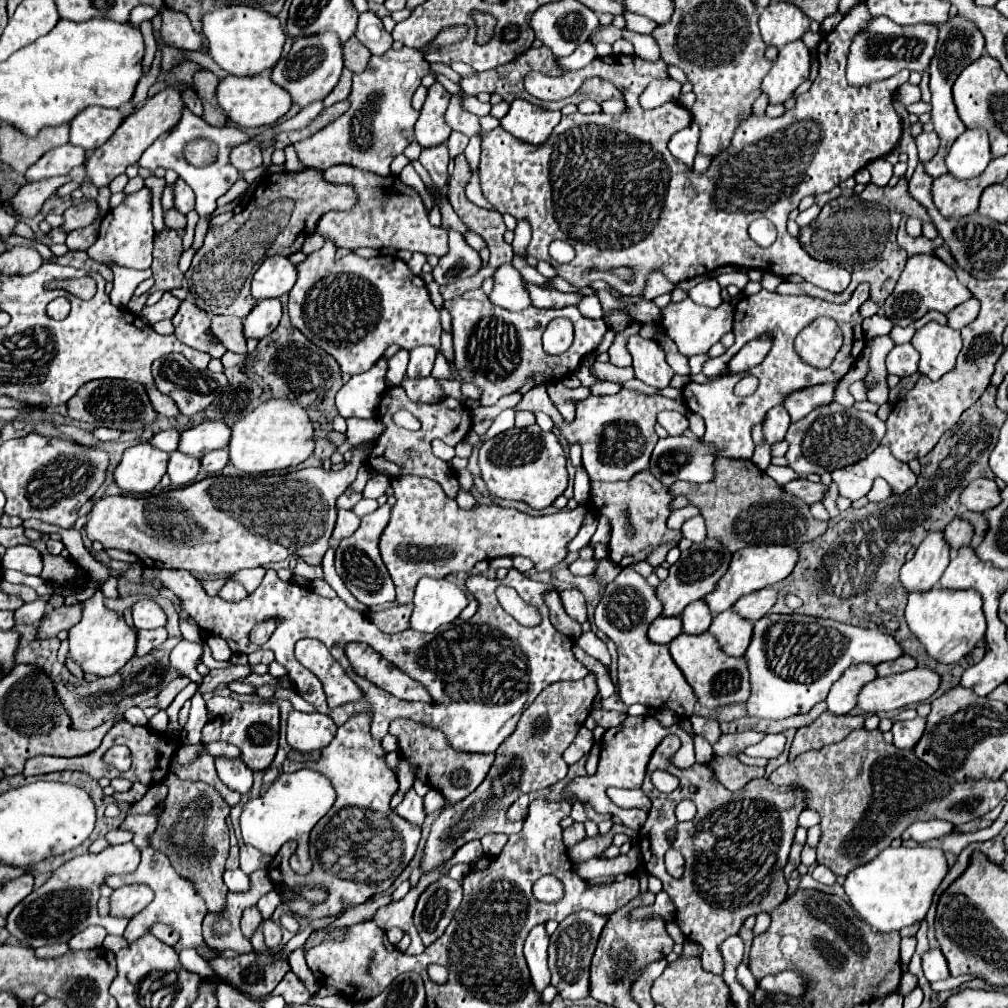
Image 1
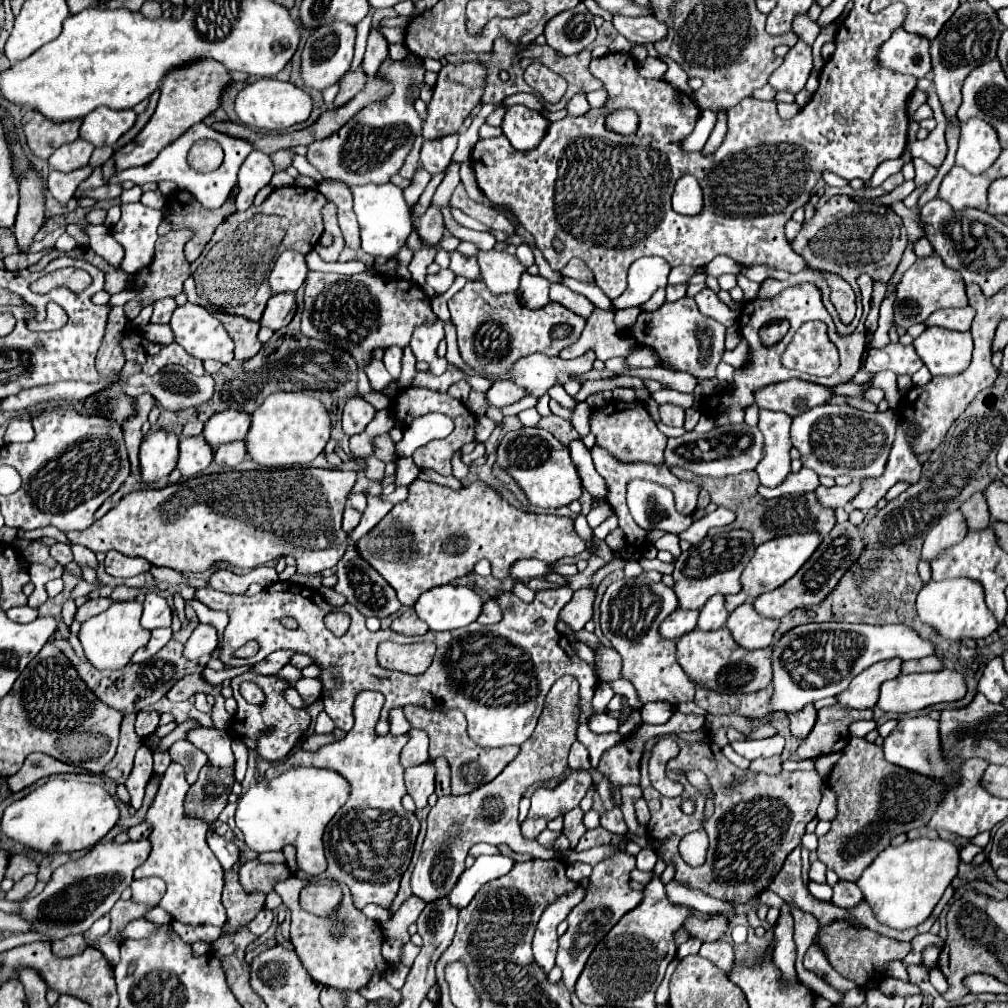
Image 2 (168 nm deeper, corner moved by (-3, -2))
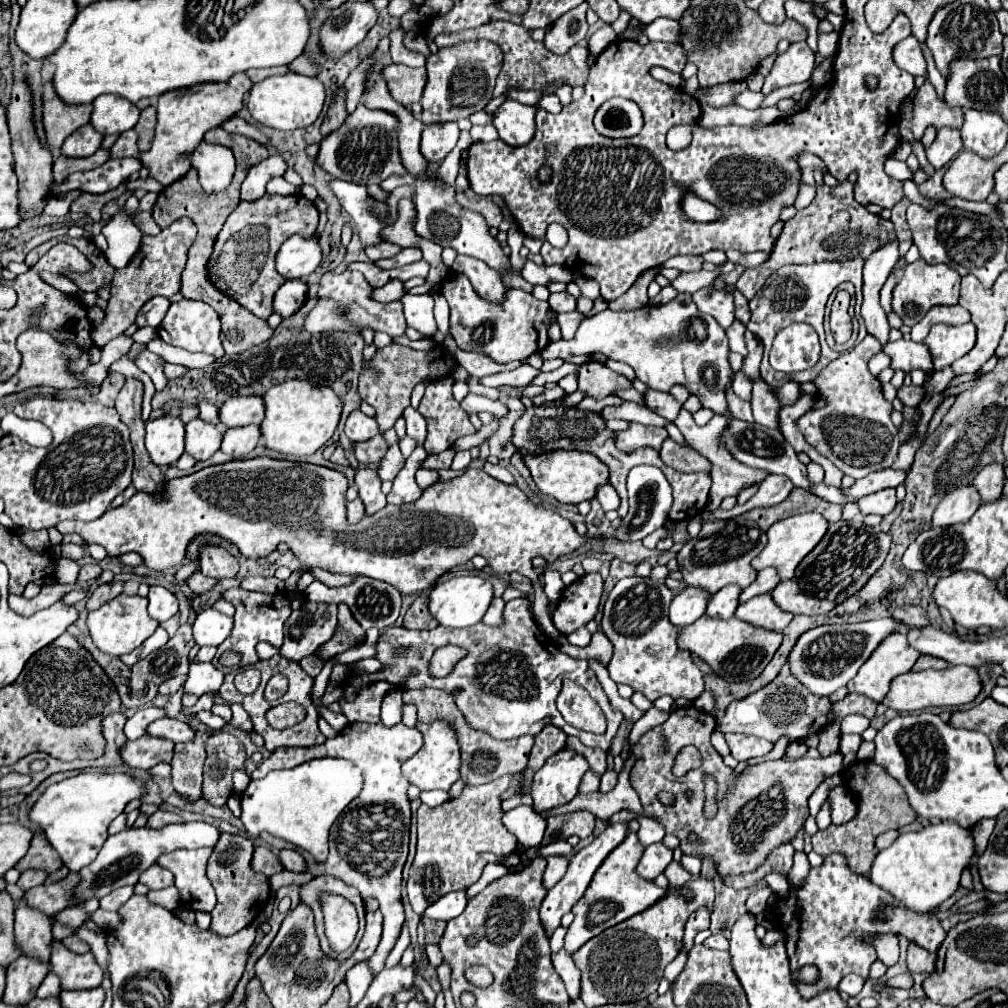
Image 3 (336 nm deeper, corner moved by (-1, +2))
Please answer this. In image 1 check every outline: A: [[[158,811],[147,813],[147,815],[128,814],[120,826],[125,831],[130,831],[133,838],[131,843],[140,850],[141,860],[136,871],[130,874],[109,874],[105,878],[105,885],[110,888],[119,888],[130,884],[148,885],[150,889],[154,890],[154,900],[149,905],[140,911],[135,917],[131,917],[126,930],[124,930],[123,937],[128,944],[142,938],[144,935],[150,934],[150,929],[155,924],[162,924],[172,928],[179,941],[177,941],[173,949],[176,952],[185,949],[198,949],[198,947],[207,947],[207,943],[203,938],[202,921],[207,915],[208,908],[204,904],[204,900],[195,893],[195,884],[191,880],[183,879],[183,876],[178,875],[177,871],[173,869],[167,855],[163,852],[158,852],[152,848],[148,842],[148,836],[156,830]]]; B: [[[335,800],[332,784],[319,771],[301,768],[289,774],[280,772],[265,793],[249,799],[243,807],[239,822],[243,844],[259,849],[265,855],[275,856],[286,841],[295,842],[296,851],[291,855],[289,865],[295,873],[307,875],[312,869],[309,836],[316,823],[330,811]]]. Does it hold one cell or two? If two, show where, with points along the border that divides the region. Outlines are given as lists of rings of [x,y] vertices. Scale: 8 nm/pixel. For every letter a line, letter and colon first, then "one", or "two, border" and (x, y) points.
A: one
B: one

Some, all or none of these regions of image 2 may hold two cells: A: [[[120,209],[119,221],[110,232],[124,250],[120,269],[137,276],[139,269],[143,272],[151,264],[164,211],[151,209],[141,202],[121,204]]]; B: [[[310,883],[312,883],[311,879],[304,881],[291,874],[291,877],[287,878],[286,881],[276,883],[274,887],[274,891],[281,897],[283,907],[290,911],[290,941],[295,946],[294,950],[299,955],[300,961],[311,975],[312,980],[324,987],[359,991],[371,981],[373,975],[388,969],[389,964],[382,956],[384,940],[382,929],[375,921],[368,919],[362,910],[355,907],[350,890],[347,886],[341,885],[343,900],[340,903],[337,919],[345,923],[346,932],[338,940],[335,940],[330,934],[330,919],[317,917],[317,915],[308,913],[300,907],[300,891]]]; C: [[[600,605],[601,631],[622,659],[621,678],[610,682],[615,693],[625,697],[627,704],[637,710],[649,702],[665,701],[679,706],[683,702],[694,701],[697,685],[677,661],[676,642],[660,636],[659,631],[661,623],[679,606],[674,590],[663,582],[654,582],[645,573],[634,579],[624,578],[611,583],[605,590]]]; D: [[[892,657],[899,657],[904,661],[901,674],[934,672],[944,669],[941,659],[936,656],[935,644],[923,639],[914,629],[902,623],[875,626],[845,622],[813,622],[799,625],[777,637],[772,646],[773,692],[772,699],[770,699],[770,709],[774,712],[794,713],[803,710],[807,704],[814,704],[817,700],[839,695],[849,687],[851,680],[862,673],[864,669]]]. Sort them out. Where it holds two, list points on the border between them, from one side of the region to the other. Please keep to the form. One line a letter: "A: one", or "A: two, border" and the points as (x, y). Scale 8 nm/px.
A: one
B: one
C: two, border (621, 678), (630, 682), (643, 704)
D: two, border (935, 655), (929, 654), (920, 658), (908, 659), (904, 662)

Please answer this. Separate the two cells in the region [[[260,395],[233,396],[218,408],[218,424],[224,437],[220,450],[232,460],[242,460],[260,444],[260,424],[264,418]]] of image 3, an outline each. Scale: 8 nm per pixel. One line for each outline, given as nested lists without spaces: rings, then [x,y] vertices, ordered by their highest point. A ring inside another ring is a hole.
[[[233,396],[218,408],[218,424],[223,431],[249,425],[260,426],[264,412],[262,396]]]
[[[249,425],[223,431],[220,450],[232,460],[242,460],[260,444],[260,426]]]

